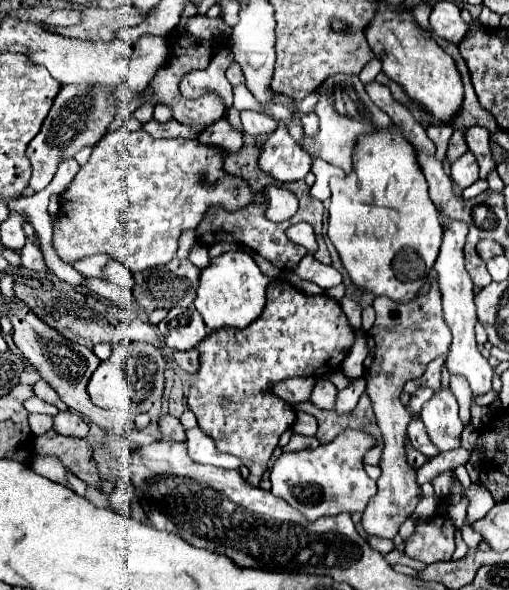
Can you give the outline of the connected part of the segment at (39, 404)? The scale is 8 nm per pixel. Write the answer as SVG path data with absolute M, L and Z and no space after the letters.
M35 395L25 401L24 407L29 413L45 413L45 415L51 415L51 417L55 417L59 413L57 407L39 399Z

